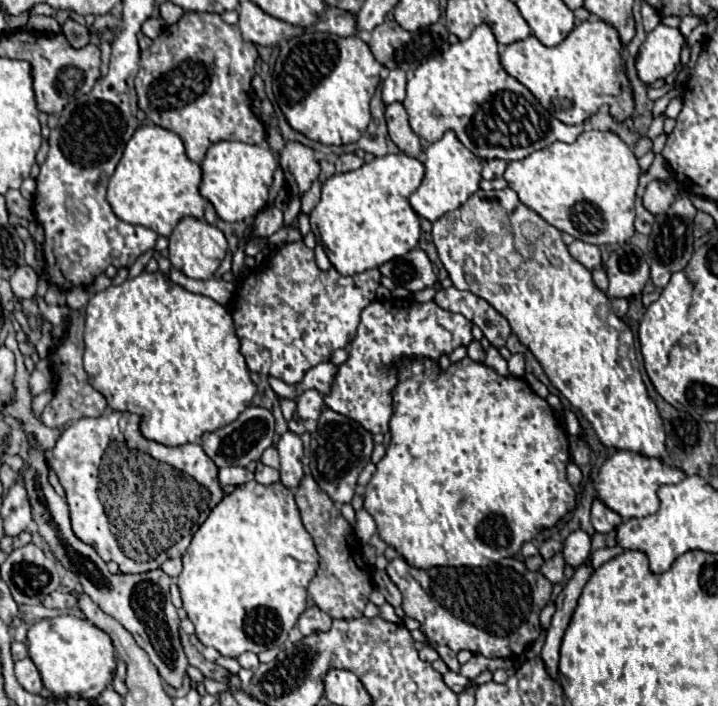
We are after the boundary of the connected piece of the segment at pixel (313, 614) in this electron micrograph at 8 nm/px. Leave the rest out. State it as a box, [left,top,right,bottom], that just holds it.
[298,606,332,636]

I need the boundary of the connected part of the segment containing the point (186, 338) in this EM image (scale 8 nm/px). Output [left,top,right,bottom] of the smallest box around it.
[84,270,256,446]

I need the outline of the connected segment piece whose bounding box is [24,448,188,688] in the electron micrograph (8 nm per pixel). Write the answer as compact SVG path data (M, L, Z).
M32 448L26 456L26 490L32 504L32 518L38 524L38 532L48 544L54 558L66 568L78 574L80 584L84 586L84 592L92 598L94 604L100 606L100 610L114 620L118 620L136 640L136 644L150 656L152 664L156 666L158 674L166 684L172 688L182 688L182 682L186 678L188 658L180 644L180 618L176 614L176 608L170 600L170 584L172 578L164 574L160 568L142 572L142 574L110 574L106 562L98 556L98 552L78 540L70 528L70 516L68 516L68 504L64 498L60 498L54 488L48 482L48 466L46 466L46 454L38 448Z

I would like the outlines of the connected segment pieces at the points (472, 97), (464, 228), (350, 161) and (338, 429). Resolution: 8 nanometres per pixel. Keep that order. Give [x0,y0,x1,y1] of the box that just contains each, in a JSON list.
[[404,24,584,160],[432,188,666,458],[340,152,364,172],[308,408,374,502]]

